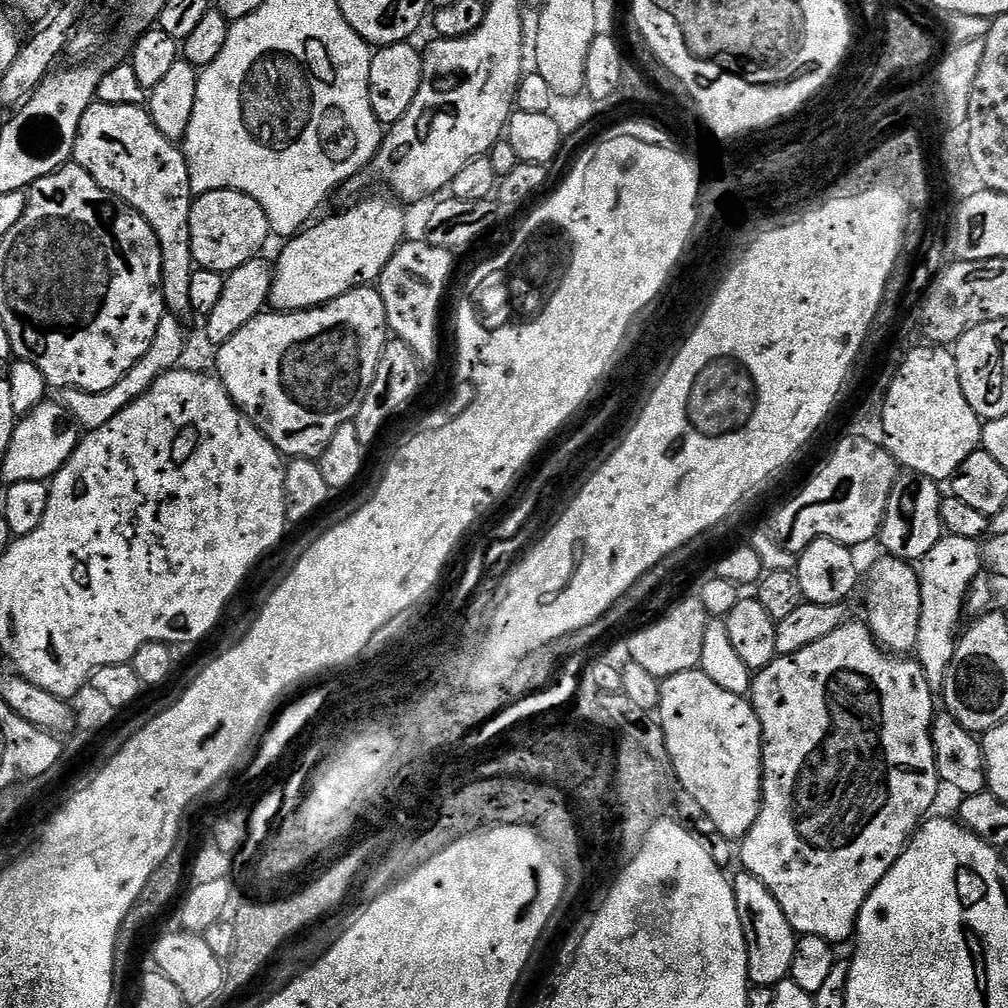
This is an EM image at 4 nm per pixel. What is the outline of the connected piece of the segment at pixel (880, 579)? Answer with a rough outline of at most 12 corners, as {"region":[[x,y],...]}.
{"region":[[883,555],[868,572],[865,621],[907,655],[921,628],[919,571]]}

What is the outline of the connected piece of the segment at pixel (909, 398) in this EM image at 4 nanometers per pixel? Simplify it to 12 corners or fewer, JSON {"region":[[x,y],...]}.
{"region":[[907,349],[883,445],[937,482],[982,444],[956,354]]}

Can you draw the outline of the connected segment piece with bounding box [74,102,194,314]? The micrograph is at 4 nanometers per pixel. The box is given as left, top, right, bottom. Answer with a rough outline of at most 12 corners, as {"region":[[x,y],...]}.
{"region":[[94,102],[74,160],[146,218],[164,307],[191,313],[183,151],[147,107]]}

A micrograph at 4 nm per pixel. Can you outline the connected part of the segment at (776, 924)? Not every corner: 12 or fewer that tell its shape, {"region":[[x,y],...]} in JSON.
{"region":[[754,874],[731,877],[748,978],[789,979],[798,933]]}

